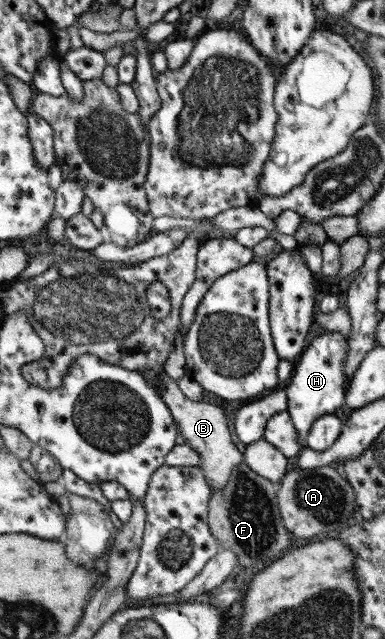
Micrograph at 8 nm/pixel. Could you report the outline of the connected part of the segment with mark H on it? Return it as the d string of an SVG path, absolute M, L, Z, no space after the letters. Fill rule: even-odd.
M326 332L313 339L298 357L294 373L282 386L286 393L287 413L298 431L302 451L307 447L307 434L313 421L322 415L335 414L335 410L346 403L345 394L349 378L345 375L343 360L348 352L345 336L338 332Z

